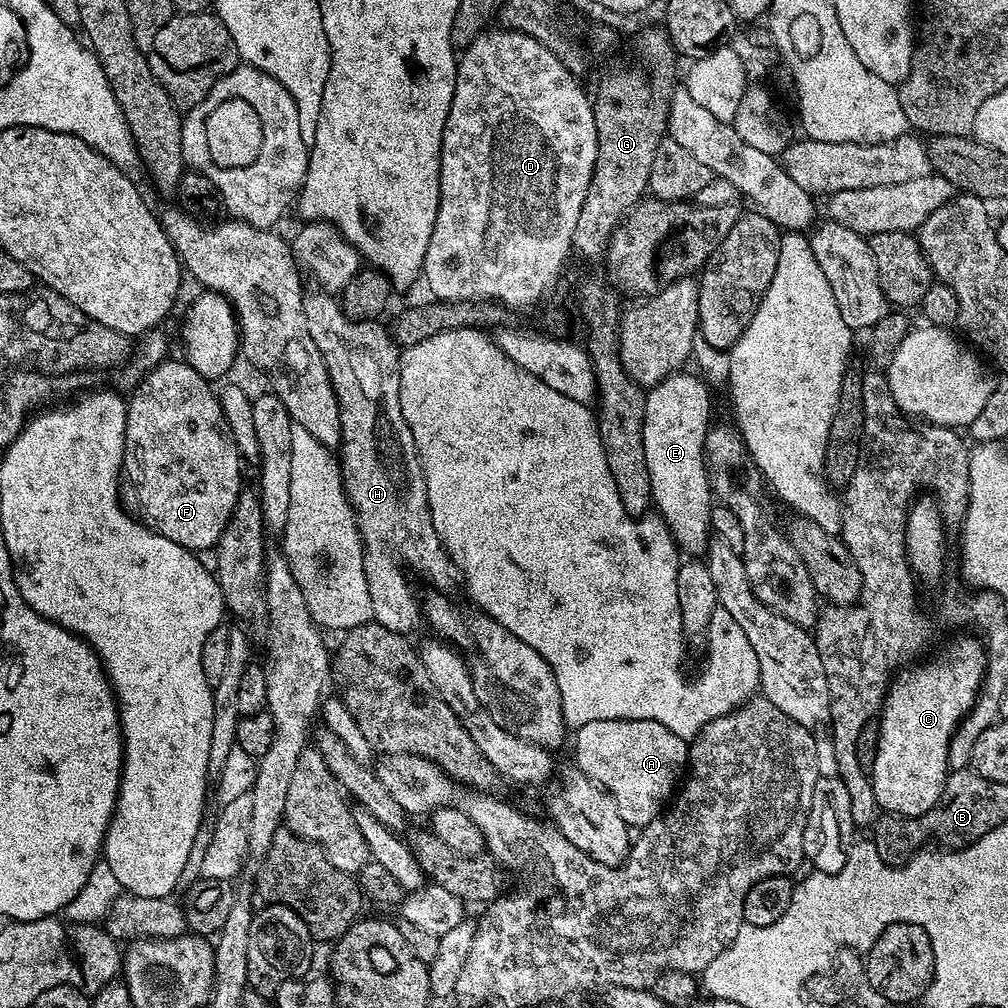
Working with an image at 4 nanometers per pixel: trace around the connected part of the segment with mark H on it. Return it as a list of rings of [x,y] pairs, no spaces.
[[[323,290],[309,291],[304,297],[304,309],[306,310],[306,326],[310,330],[310,338],[314,338],[314,346],[318,346],[318,350],[322,354],[322,358],[328,367],[330,374],[330,382],[334,386],[334,394],[338,398],[338,406],[340,407],[340,447],[338,449],[339,466],[342,469],[343,484],[345,494],[348,496],[349,503],[352,504],[353,510],[356,511],[356,521],[358,522],[358,530],[360,537],[364,543],[364,569],[366,570],[366,582],[370,586],[370,602],[372,603],[372,615],[375,623],[386,626],[386,630],[394,630],[405,634],[412,634],[419,624],[422,624],[422,604],[419,599],[412,597],[412,592],[408,589],[408,584],[404,581],[404,572],[400,569],[400,563],[405,560],[410,567],[416,572],[421,572],[428,580],[433,580],[433,585],[444,586],[448,580],[448,575],[453,575],[454,565],[452,559],[448,556],[448,552],[444,549],[444,544],[438,538],[438,534],[434,530],[434,522],[432,515],[428,509],[428,491],[426,490],[426,478],[424,471],[420,465],[420,455],[414,446],[414,434],[410,434],[410,426],[406,426],[406,418],[402,414],[402,402],[400,401],[400,354],[401,349],[392,337],[391,331],[387,327],[383,328],[383,323],[374,320],[351,320],[344,313],[340,306],[340,301],[331,292]]]

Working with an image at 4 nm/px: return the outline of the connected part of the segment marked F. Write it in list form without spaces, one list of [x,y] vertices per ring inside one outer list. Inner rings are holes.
[[[165,359],[163,364],[152,368],[139,384],[131,389],[132,397],[127,397],[126,403],[128,413],[126,414],[126,434],[124,435],[124,466],[123,475],[128,476],[128,480],[132,483],[132,488],[136,491],[136,500],[140,503],[140,508],[144,511],[143,519],[150,525],[152,531],[162,534],[166,538],[170,538],[170,542],[174,542],[178,546],[187,548],[193,554],[204,554],[204,551],[215,549],[218,538],[222,538],[222,530],[226,530],[226,526],[232,517],[234,506],[238,502],[242,485],[240,485],[240,464],[242,465],[242,457],[238,446],[234,442],[234,438],[230,434],[230,426],[226,422],[226,418],[222,414],[222,408],[216,397],[213,385],[202,374],[198,374],[198,370],[194,370],[183,359],[172,360]]]

